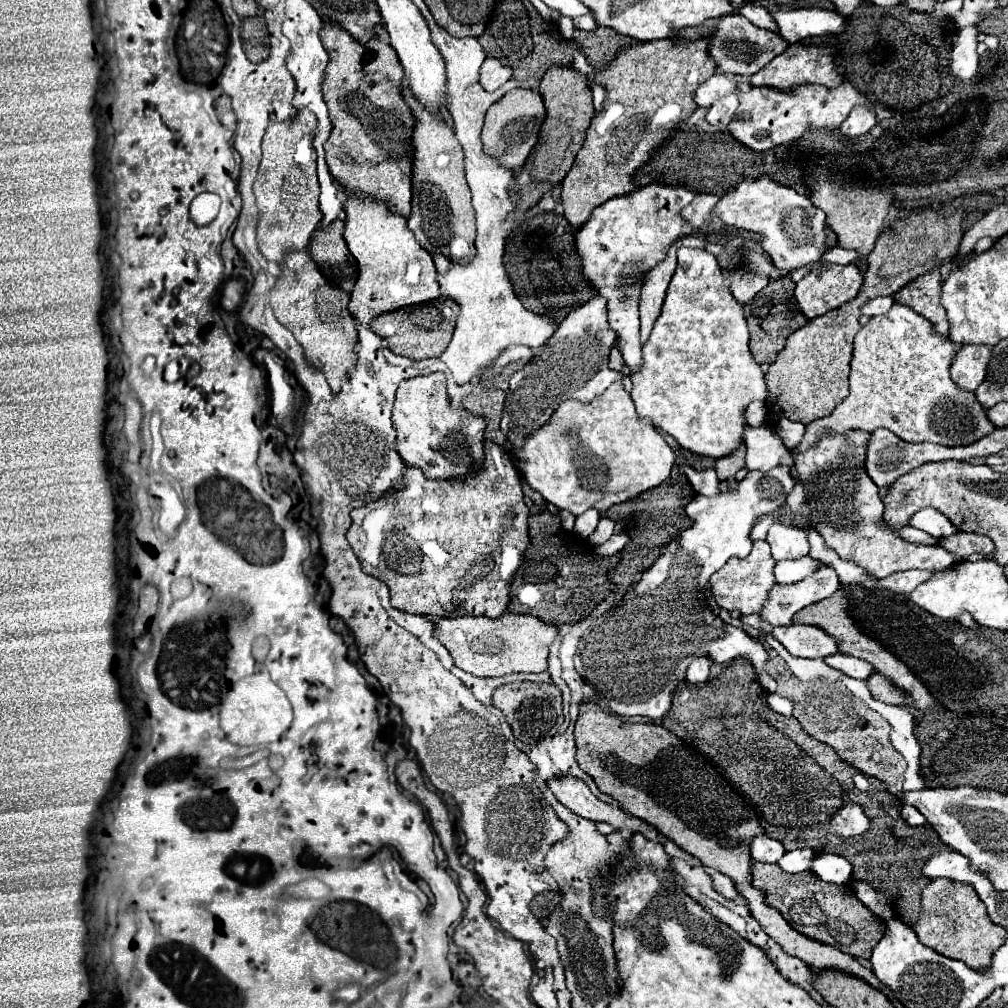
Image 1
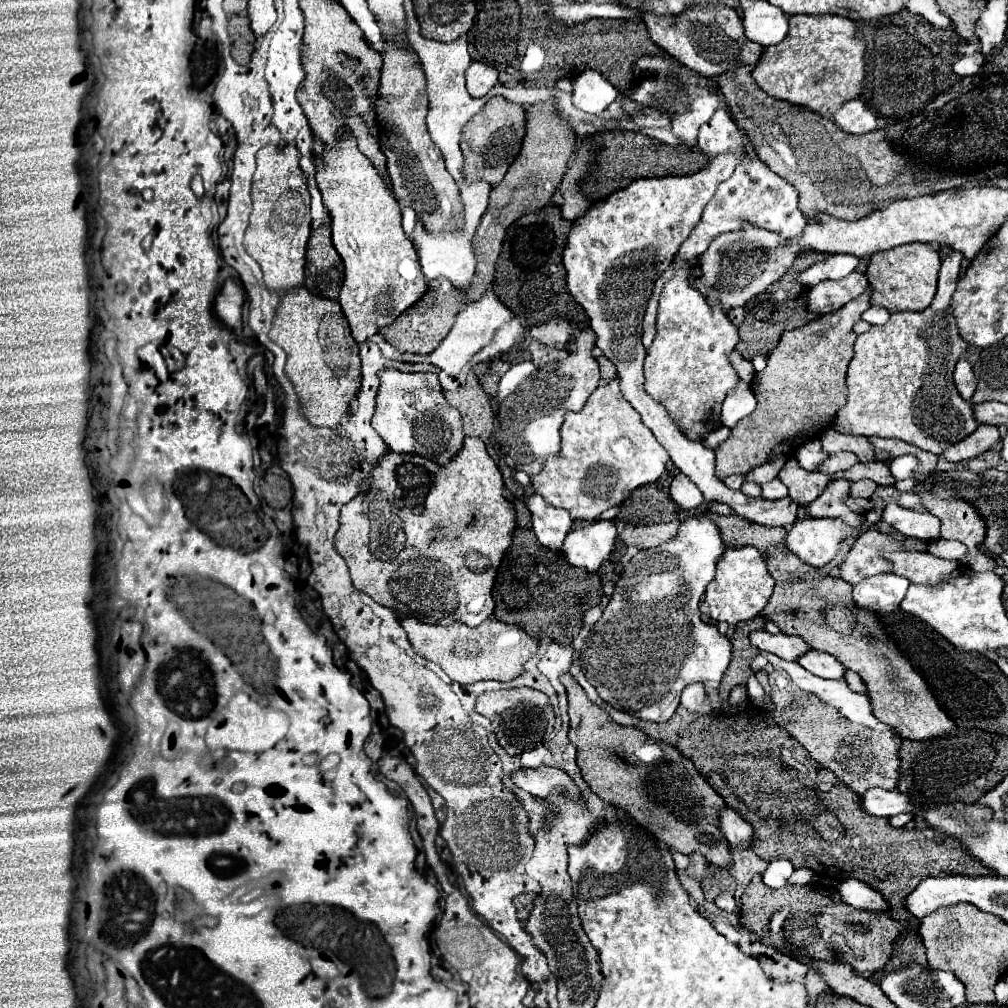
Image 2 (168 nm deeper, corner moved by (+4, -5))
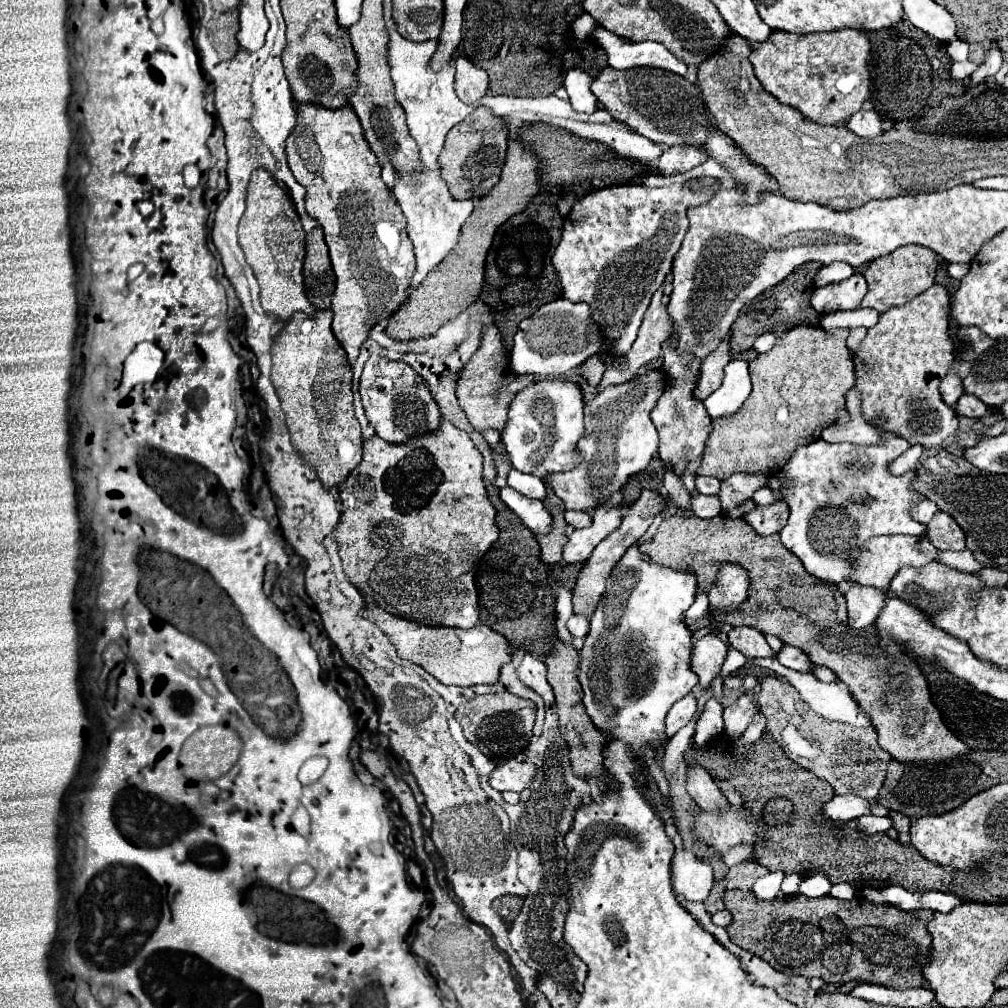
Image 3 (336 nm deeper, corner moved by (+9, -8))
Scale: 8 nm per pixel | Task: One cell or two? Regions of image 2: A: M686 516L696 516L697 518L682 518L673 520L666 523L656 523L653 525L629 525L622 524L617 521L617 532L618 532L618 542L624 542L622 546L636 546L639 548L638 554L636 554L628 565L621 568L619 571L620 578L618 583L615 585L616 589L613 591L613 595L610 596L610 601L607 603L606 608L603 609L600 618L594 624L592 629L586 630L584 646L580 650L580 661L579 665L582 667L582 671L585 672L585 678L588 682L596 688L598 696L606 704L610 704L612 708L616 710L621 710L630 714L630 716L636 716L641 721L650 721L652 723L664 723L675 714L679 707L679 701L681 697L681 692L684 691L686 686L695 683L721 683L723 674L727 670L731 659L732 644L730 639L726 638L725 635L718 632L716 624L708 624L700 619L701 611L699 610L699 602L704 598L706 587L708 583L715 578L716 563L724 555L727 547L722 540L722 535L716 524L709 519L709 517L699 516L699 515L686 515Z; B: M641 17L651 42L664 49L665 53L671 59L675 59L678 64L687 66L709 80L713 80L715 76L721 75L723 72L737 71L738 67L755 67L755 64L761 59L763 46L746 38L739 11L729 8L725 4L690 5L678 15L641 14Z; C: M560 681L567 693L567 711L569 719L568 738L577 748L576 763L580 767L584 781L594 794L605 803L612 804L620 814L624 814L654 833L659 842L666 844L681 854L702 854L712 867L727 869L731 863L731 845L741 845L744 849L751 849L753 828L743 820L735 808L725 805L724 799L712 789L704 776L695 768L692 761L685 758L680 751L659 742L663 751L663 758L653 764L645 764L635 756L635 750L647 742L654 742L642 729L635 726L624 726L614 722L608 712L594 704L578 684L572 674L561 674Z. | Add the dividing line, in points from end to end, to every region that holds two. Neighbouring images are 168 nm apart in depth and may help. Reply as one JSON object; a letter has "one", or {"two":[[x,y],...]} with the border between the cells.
{"A":{"two":[[681,520],[677,533],[671,539],[653,548],[640,549]]},"B":"one","C":{"two":[[725,806],[717,812],[717,821],[721,834],[730,845]]}}

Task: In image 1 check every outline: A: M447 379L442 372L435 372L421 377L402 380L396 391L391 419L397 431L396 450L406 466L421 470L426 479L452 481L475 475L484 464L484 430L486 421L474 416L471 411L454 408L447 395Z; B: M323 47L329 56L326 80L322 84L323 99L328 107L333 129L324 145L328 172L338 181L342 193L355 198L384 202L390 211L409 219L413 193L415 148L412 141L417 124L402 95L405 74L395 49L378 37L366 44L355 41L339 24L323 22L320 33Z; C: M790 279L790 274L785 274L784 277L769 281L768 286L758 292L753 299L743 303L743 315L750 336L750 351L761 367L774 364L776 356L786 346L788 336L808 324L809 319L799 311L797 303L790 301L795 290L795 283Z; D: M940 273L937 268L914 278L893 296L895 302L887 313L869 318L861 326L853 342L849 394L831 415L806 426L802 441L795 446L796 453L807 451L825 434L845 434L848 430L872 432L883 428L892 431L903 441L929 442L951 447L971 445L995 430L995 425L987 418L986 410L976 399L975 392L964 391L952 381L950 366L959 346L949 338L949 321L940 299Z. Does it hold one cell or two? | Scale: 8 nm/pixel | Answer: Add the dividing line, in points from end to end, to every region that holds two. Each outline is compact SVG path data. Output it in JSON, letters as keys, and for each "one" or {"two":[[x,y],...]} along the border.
{"A":"one","B":"one","C":"one","D":{"two":[[895,302],[901,302],[911,307],[921,314],[943,338],[948,338]]}}

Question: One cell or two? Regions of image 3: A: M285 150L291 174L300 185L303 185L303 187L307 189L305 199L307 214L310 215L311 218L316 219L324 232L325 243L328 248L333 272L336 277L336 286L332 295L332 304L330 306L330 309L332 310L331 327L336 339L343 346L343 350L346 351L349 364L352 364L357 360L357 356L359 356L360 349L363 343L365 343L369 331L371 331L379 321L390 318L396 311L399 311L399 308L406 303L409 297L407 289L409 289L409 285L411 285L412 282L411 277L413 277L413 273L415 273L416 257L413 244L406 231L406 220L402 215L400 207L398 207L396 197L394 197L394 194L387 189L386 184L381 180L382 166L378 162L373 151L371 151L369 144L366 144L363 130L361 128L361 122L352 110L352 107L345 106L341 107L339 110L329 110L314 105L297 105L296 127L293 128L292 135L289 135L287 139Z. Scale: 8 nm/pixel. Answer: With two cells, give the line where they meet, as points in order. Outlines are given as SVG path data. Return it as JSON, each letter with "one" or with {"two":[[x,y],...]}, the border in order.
{"A":"one"}

